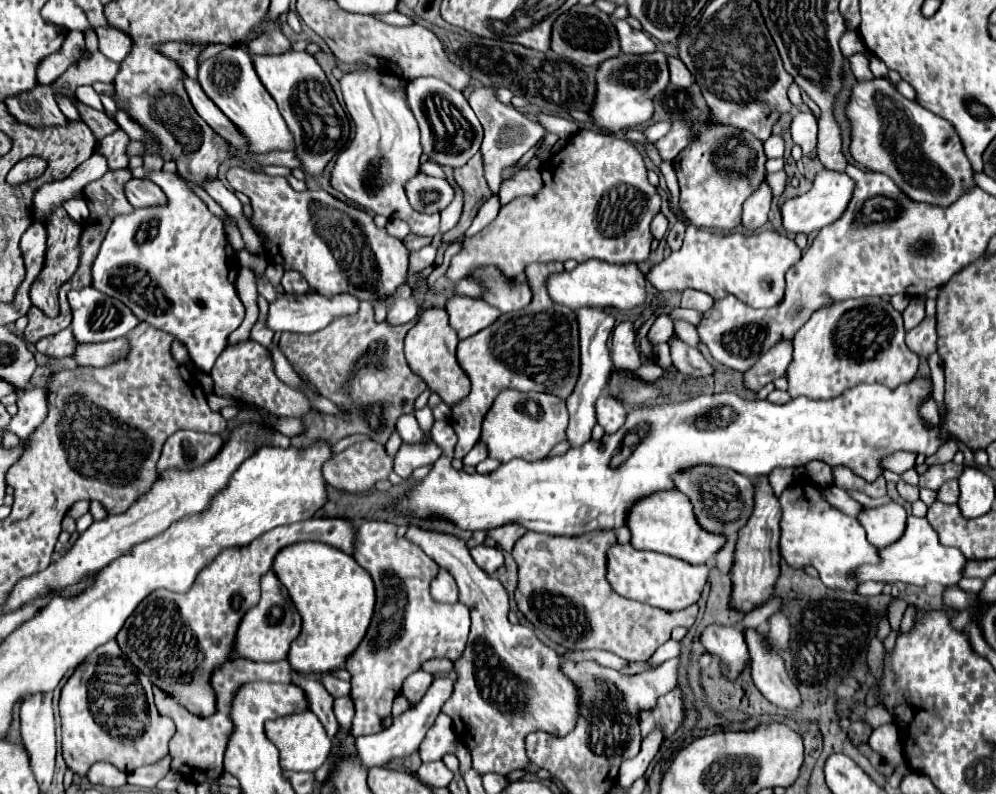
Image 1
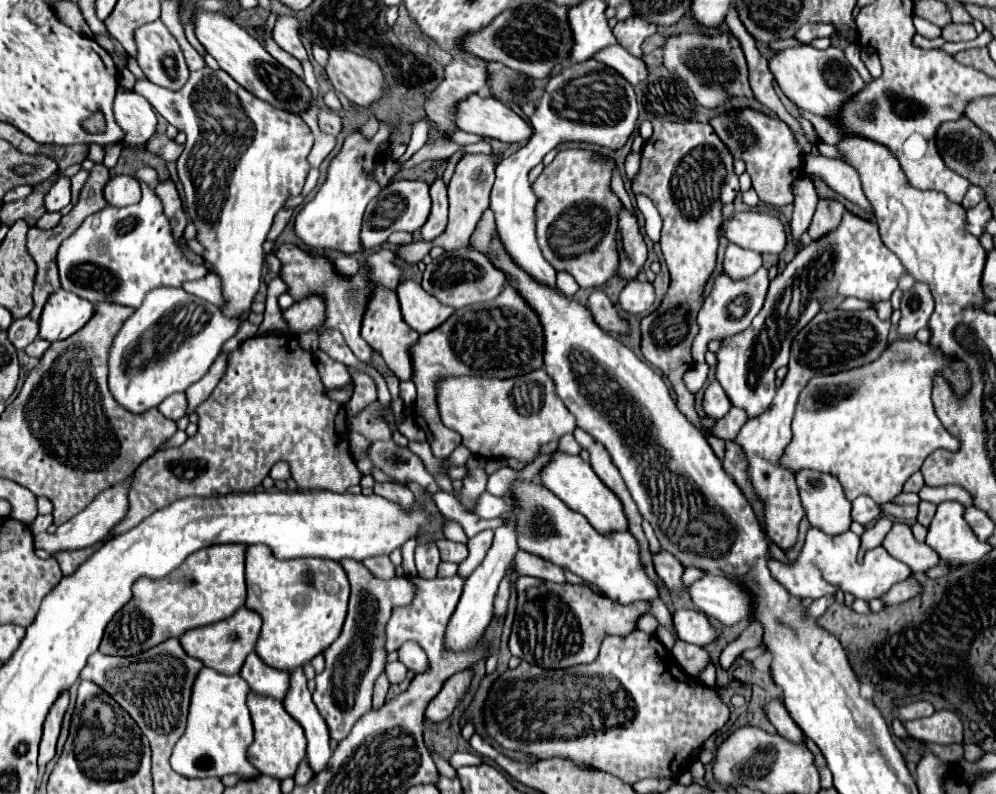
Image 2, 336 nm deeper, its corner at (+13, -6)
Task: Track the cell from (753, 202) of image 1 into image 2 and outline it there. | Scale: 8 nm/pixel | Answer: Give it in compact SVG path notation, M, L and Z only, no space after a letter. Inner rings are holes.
M729 244L725 250L723 270L731 278L747 278L755 274L761 268L761 256L757 252L751 252L747 248L739 248L737 244Z

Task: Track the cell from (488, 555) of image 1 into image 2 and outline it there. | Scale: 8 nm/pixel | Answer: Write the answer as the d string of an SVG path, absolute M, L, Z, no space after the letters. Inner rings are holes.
M445 538L437 542L437 548L441 552L441 560L453 562L453 564L461 564L469 554L465 544L457 544L457 542L451 542L451 540L445 540Z

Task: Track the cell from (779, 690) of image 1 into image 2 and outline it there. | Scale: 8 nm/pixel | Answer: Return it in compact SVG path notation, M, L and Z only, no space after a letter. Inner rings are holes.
M661 550L661 554L653 556L653 562L655 562L655 570L659 578L667 584L671 592L685 592L685 584L683 584L685 568L679 564L679 560L675 560L669 552Z

